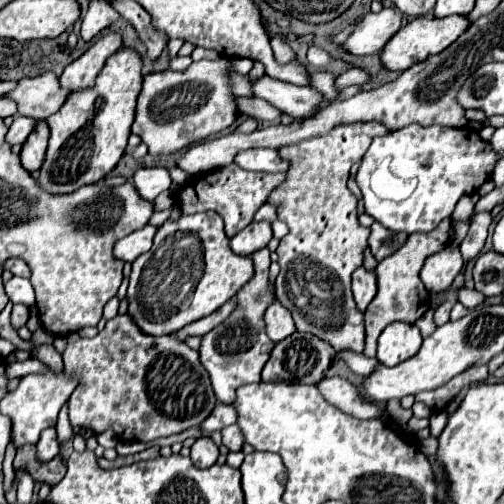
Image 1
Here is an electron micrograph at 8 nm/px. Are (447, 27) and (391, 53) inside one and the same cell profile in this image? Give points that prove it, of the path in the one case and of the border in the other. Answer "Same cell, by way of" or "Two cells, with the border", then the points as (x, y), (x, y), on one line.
Same cell, by way of (418, 40)

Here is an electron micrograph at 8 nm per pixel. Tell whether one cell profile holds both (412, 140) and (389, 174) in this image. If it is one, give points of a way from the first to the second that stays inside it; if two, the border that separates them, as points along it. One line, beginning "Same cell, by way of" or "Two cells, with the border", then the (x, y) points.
Same cell, by way of (379, 161)

